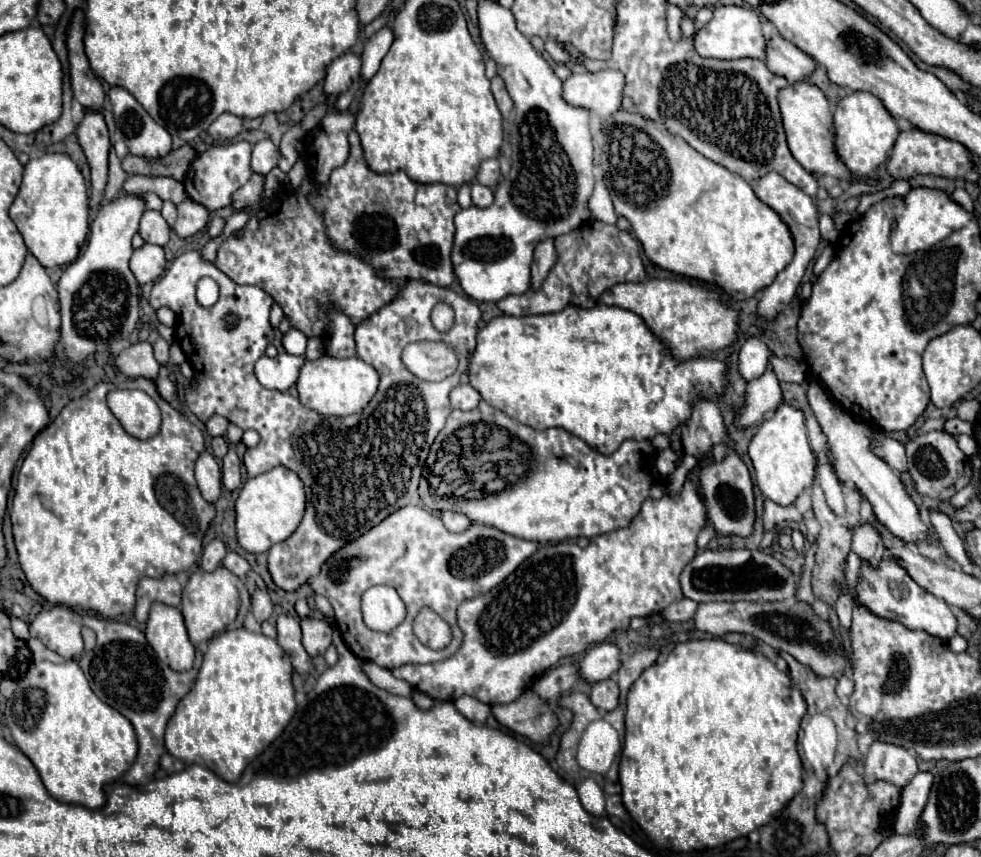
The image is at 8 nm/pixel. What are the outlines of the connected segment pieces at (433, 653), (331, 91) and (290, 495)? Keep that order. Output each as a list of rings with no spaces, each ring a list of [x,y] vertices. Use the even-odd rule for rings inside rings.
[[[405,506],[365,532],[365,536],[353,540],[353,544],[341,548],[341,552],[335,552],[319,576],[309,580],[309,586],[315,594],[323,594],[331,602],[339,634],[357,658],[371,660],[383,668],[395,668],[407,662],[425,664],[449,658],[461,646],[461,630],[455,620],[457,604],[501,584],[535,550],[537,542],[515,538],[485,524],[471,524],[461,534],[449,532],[437,514],[421,506]],[[373,584],[393,586],[407,606],[407,618],[387,634],[367,630],[361,616],[361,594]],[[425,604],[451,626],[453,640],[445,650],[431,650],[413,636],[411,622]]]
[[[345,52],[339,58],[335,58],[327,66],[327,74],[323,80],[323,92],[327,96],[339,96],[341,92],[345,92],[355,80],[359,80],[361,64],[363,64],[363,58],[353,52]]]
[[[277,466],[269,472],[263,472],[255,478],[249,478],[235,502],[235,514],[237,514],[237,540],[239,544],[253,554],[267,552],[273,544],[287,540],[299,522],[303,520],[305,512],[305,488],[297,472]]]

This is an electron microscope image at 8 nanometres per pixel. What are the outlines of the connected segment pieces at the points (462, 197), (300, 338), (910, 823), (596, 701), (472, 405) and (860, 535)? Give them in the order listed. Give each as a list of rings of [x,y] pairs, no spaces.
[[[461,184],[459,192],[457,192],[457,202],[461,208],[469,208],[473,202],[471,202],[471,184]]]
[[[293,330],[293,332],[283,334],[283,348],[285,348],[289,354],[303,356],[303,354],[305,354],[305,346],[307,346],[307,336],[305,336],[303,332]]]
[[[917,772],[913,780],[901,788],[901,804],[897,808],[895,826],[893,826],[895,832],[899,834],[909,834],[909,832],[919,834],[921,832],[919,814],[921,814],[921,808],[925,806],[931,784],[933,784],[933,774]]]
[[[601,680],[601,682],[593,684],[589,698],[591,698],[595,708],[607,712],[607,710],[613,710],[617,706],[619,688],[617,688],[617,684],[613,680]]]
[[[459,384],[451,392],[451,406],[457,410],[475,410],[479,402],[481,402],[481,394],[469,384]]]
[[[859,522],[853,530],[853,550],[859,554],[859,558],[869,560],[873,566],[877,566],[885,554],[885,546],[881,540],[881,532],[877,528],[877,522]]]

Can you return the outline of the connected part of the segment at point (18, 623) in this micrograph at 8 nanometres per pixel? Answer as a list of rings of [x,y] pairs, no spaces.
[[[3,608],[3,612],[11,618],[11,624],[13,624],[13,632],[15,632],[15,636],[21,638],[21,640],[29,640],[29,626],[27,626],[27,622],[15,618],[7,608]]]

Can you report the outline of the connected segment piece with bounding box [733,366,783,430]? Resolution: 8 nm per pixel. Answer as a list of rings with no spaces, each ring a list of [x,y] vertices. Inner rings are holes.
[[[769,366],[761,376],[747,382],[745,388],[745,406],[737,410],[733,426],[737,430],[745,430],[749,426],[759,426],[765,414],[773,412],[783,402],[781,384]]]

